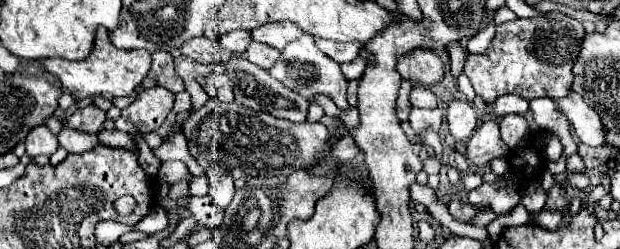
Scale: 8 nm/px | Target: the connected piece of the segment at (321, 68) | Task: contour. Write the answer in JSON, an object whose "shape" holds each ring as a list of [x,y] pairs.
{"shape":[[[304,34],[300,40],[294,40],[292,44],[288,44],[282,50],[282,58],[274,64],[274,68],[270,70],[270,74],[280,80],[284,86],[288,86],[290,90],[302,94],[304,98],[316,96],[316,94],[326,94],[332,98],[332,102],[342,108],[348,110],[350,104],[346,100],[346,86],[348,80],[340,70],[340,64],[330,60],[326,54],[322,54],[316,46],[314,46],[314,38],[310,34]]]}

